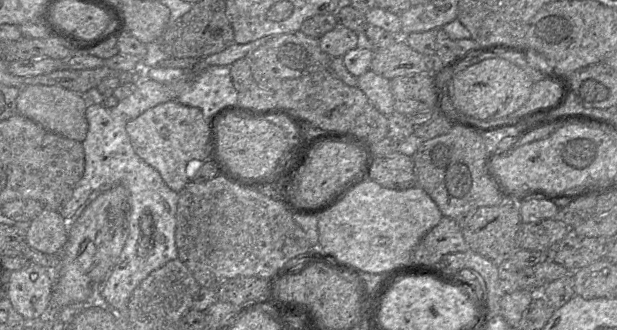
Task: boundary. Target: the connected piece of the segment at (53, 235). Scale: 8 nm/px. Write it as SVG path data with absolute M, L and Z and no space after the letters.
M43 209L26 231L27 244L47 255L60 255L68 239L68 224L58 210Z

